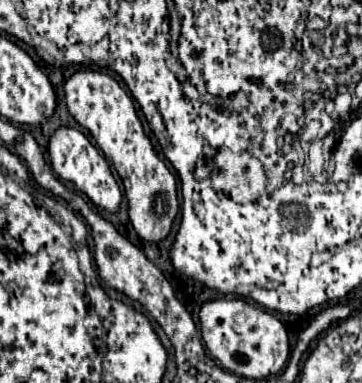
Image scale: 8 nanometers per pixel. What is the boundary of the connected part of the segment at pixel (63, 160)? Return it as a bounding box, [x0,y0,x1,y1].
[49,126,121,214]

